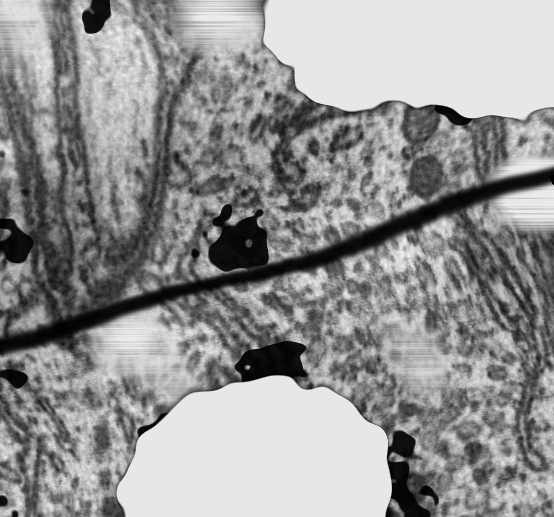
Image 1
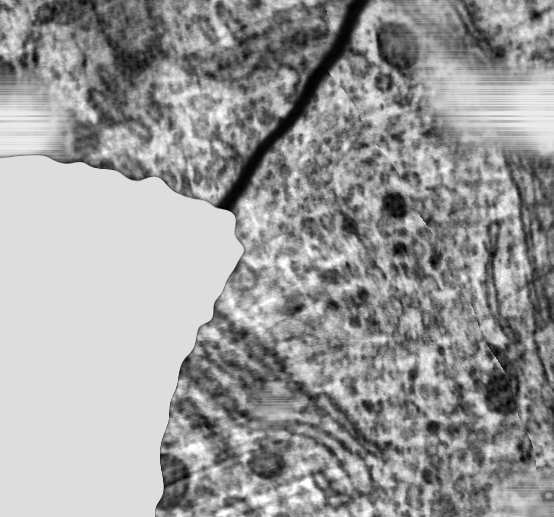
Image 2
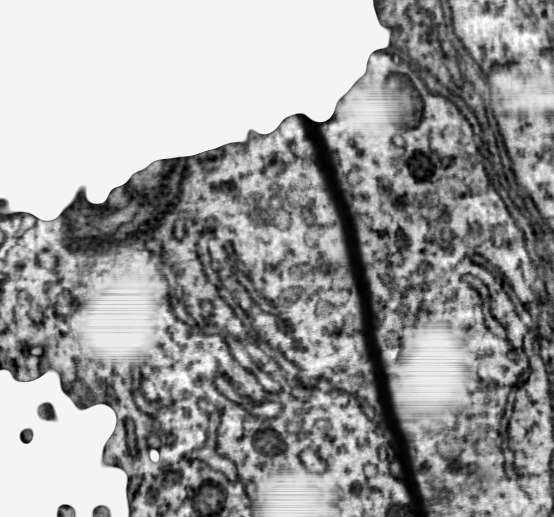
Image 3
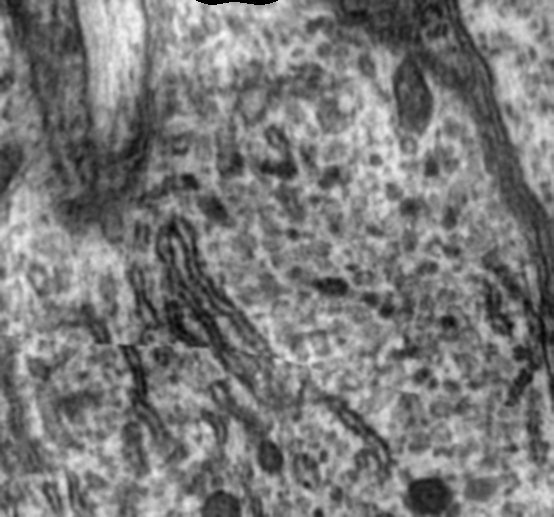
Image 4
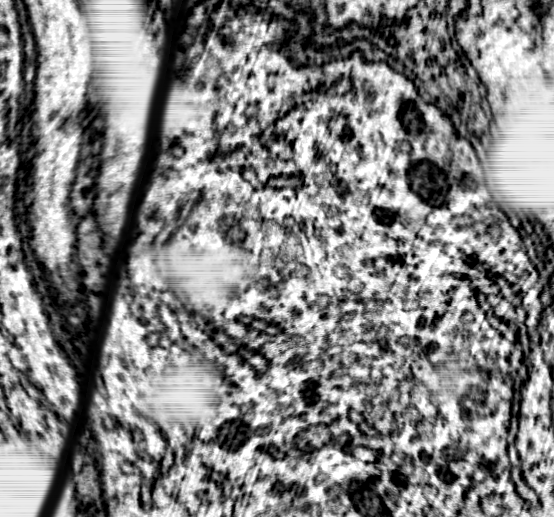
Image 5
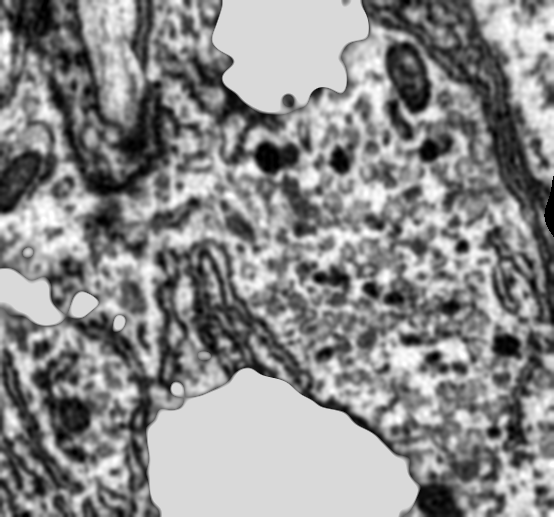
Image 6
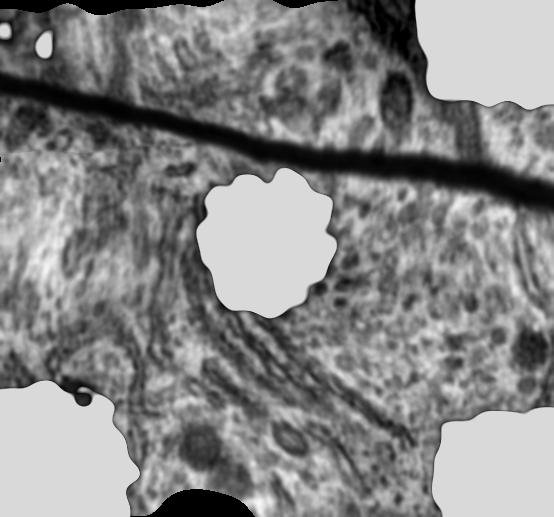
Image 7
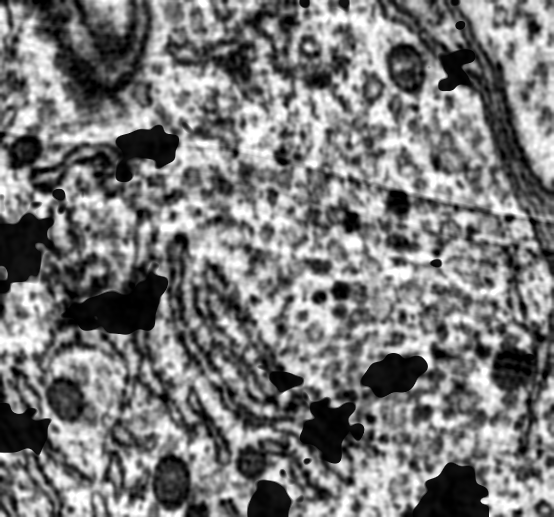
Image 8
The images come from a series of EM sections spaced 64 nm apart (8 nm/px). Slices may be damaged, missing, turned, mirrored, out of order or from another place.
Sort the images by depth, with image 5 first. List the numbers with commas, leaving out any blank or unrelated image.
5, 1, 3, 4, 6, 7, 8, 2

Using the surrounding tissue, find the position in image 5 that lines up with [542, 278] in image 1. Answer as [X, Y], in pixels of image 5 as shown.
[546, 294]

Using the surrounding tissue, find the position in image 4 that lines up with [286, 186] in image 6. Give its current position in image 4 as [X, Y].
[282, 193]

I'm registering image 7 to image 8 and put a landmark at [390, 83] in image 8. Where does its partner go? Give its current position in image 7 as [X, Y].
[378, 116]

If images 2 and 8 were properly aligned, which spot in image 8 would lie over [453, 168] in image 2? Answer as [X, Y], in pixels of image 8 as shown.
[465, 194]

